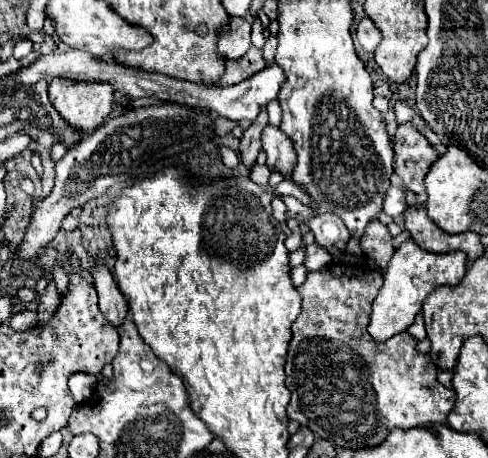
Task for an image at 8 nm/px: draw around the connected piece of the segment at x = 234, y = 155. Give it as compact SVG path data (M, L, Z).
M223 146L218 150L224 165L230 169L236 169L240 163L239 154L235 150Z

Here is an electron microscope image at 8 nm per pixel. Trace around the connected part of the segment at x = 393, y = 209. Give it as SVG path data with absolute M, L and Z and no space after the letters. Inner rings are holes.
M392 186L384 198L384 212L390 214L392 218L404 214L406 210L406 194L404 194L404 188L400 186Z

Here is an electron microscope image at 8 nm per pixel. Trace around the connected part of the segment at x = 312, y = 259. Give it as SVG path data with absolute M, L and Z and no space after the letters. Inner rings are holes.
M318 244L306 246L306 258L304 258L306 270L320 270L320 268L324 268L330 262L332 262L332 256L328 254L328 250L324 250Z

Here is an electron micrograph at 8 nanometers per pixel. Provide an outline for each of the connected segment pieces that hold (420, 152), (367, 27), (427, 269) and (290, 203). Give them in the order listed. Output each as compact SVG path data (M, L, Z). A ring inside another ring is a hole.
M402 124L394 136L394 172L402 178L404 186L418 196L418 202L424 202L424 176L430 164L438 158L438 152L410 124Z
M364 16L362 20L360 20L360 24L358 24L358 28L356 28L356 38L358 38L358 42L362 44L362 48L364 50L368 50L368 52L374 52L376 50L376 46L380 44L380 30L376 30L376 26L374 26L374 22L368 18L368 16Z
M406 240L392 256L386 272L384 272L384 286L380 294L374 298L372 318L368 324L368 334L374 342L386 342L388 338L406 332L408 326L414 322L416 314L422 310L422 302L432 294L438 286L456 286L466 274L466 254L464 252L448 252L448 254L434 254L422 250L414 240Z
M282 196L282 200L287 207L287 215L290 218L294 218L296 215L300 214L304 217L313 217L313 211L308 206L303 205L293 196Z

